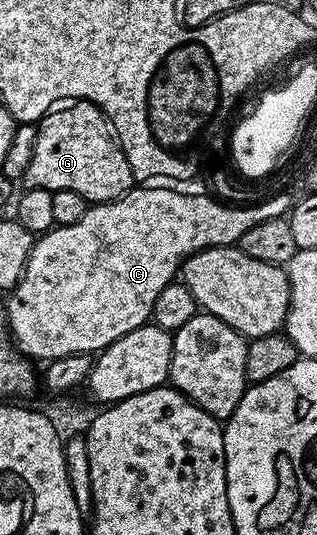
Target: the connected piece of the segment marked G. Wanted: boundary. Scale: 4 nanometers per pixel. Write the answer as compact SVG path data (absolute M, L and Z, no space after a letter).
M80 104L71 111L60 112L51 116L43 128L37 128L34 142L34 158L30 158L30 166L24 171L23 183L29 188L45 188L52 193L58 190L74 190L74 194L82 194L90 202L107 202L125 196L134 187L134 177L130 170L130 162L126 162L115 145L108 140L104 122L92 108Z

